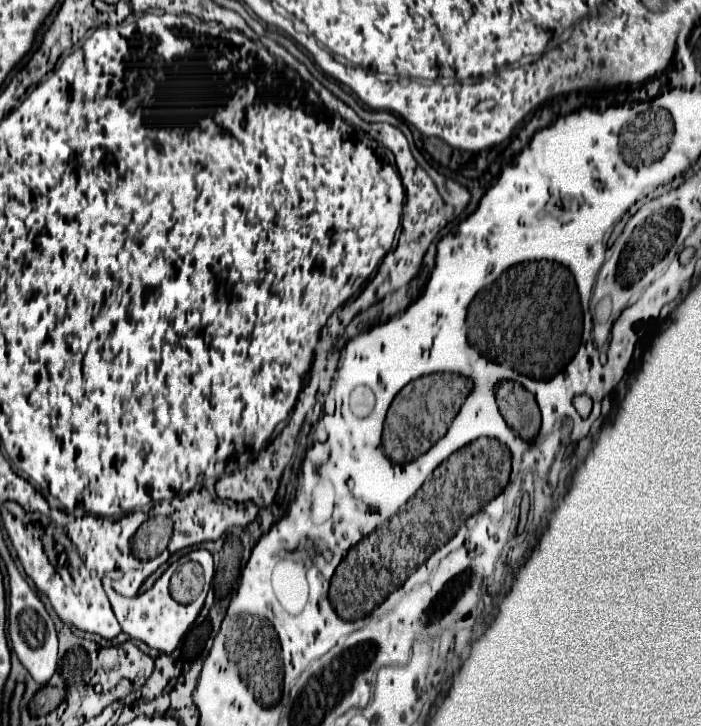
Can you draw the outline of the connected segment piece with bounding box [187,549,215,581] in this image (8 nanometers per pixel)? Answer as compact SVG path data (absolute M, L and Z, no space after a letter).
M195 549L192 550L187 557L192 560L200 563L204 571L205 581L212 581L215 569L214 569L214 560L212 554L205 549Z

